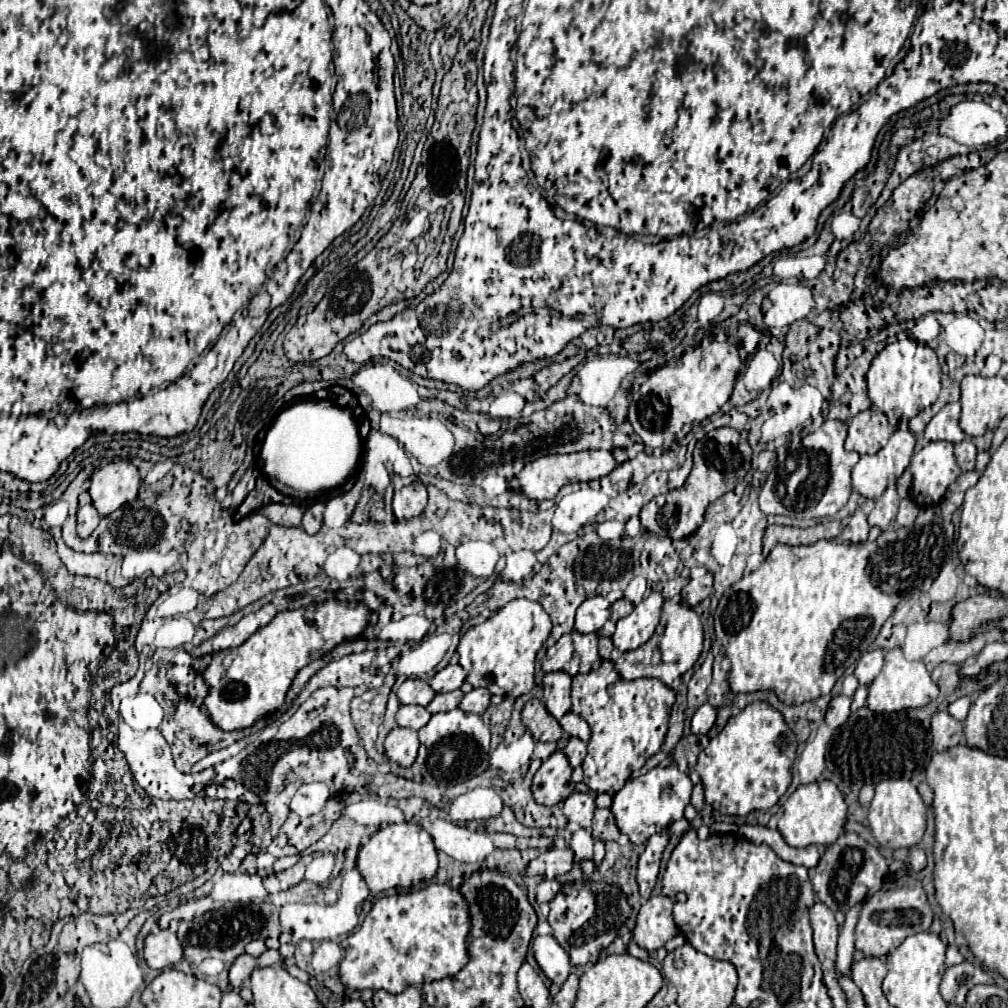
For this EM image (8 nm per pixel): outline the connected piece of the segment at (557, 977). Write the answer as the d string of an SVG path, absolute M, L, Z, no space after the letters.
M552 935L544 937L534 937L532 941L532 951L534 957L542 969L542 973L556 985L562 985L566 977L570 975L570 957L568 953L560 947L560 943Z

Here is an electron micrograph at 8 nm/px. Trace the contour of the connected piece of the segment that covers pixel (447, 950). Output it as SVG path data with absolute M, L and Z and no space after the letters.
M430 883L420 891L392 893L378 899L358 931L344 941L340 979L346 987L384 989L402 993L406 987L456 975L468 963L468 935L472 931L466 897L450 883Z

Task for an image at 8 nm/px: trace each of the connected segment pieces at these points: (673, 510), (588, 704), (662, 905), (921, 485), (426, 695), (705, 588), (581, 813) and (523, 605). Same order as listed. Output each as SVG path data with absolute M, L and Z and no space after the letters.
M712 435L704 437L698 445L700 453L696 449L693 452L693 467L686 479L686 483L668 493L666 495L666 503L664 507L660 505L658 517L662 527L666 527L666 535L672 539L682 539L692 535L700 525L702 525L702 517L706 507L716 501L718 497L722 497L724 493L732 491L746 475L746 471L750 469L750 445L742 439L738 445L734 443L718 443Z
M602 661L598 669L588 673L578 673L572 677L572 713L582 717L590 725L590 741L588 741L588 755L584 757L584 783L596 793L610 793L614 795L616 789L624 787L624 781L638 771L664 743L668 731L668 717L674 705L674 691L664 685L660 679L632 679L626 681L618 675L612 661Z
M652 895L636 915L636 927L632 931L632 941L648 951L660 949L670 937L678 933L672 919L672 899L662 895Z
M930 441L912 457L908 469L912 473L912 497L920 507L938 505L948 485L962 473L950 441Z
M406 679L400 687L398 687L398 699L402 705L410 705L410 703L416 703L416 705L428 705L436 691L428 685L428 681L424 679Z
M706 573L700 579L690 579L690 583L682 589L682 599L688 601L688 605L698 605L702 599L712 595L712 573Z
M576 791L564 801L564 815L568 817L568 821L574 821L584 829L588 829L592 825L594 809L596 809L594 793L578 793Z
M512 599L490 619L470 627L457 646L459 664L468 672L472 687L486 687L492 695L518 699L534 687L536 653L550 637L552 621L544 607L530 599Z

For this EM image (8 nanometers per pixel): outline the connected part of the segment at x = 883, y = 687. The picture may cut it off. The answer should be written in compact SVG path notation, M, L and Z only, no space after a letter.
M890 649L884 653L884 667L876 681L868 687L868 707L876 713L892 713L902 709L916 709L928 705L928 701L938 697L938 687L930 679L928 669L922 661L908 661L900 649Z

